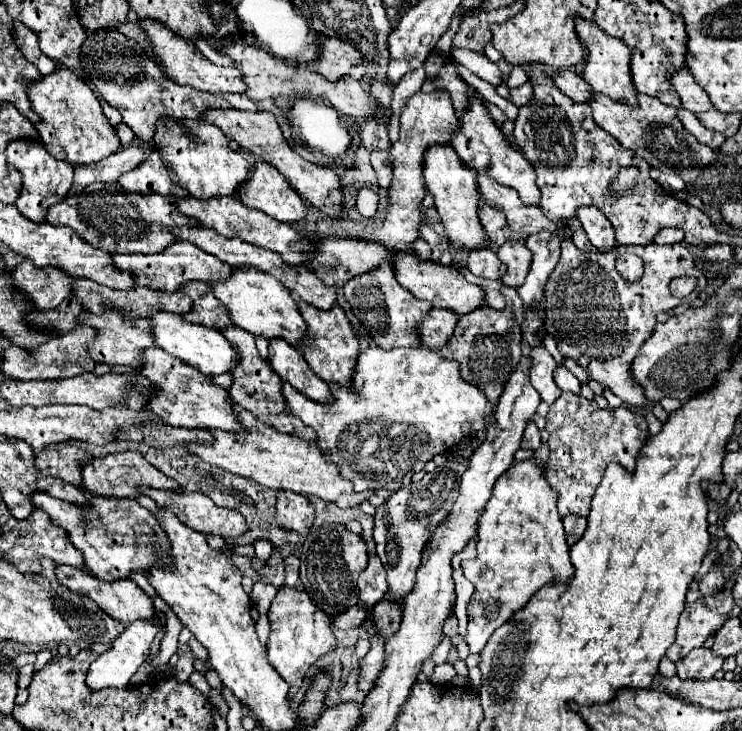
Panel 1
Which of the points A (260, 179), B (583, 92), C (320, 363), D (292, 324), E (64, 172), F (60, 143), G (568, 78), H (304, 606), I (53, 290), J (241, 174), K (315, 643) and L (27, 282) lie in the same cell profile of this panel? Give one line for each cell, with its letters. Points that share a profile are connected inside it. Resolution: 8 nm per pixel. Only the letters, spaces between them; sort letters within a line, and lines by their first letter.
A
B G
C
D
E
F
H K
I L
J

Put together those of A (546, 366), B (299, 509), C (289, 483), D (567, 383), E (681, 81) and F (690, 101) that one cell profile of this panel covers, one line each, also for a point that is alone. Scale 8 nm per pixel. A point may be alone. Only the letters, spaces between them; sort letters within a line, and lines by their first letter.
A
B
C
D
E F

